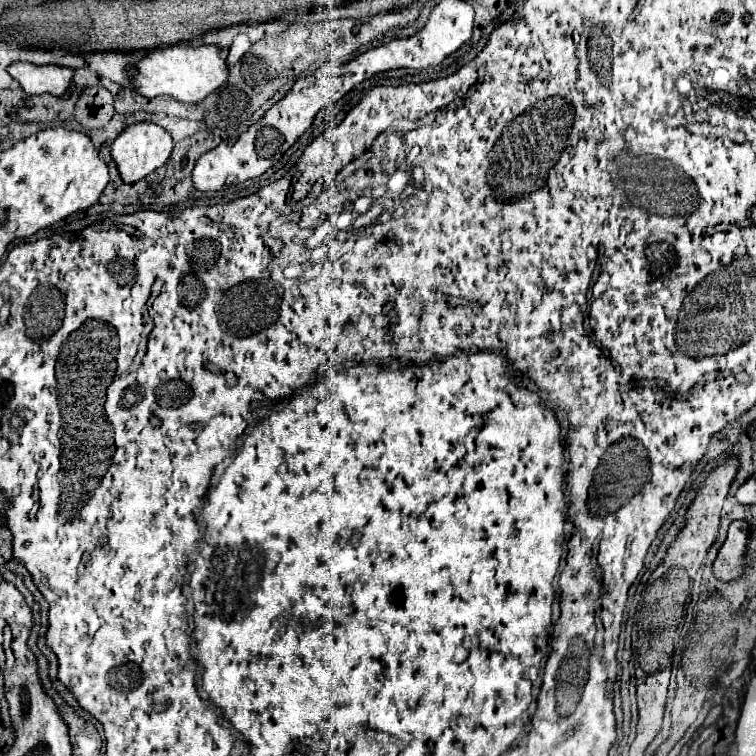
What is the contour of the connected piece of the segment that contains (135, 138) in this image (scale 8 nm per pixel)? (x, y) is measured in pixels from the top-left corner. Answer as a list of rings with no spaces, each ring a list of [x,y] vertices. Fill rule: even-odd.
[[[142,121],[142,123],[134,123],[134,125],[126,127],[112,143],[112,159],[118,167],[124,183],[136,183],[140,179],[144,179],[146,175],[150,175],[152,171],[162,167],[168,161],[170,153],[172,153],[170,133],[150,121]]]

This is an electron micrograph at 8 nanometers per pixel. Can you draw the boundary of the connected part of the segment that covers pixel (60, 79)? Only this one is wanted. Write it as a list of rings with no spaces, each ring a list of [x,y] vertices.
[[[12,63],[8,73],[22,85],[28,95],[64,95],[72,83],[74,69],[60,65],[32,65],[32,63]]]

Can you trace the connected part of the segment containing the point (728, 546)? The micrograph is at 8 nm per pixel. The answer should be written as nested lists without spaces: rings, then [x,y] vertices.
[[[732,521],[728,529],[728,537],[720,547],[714,561],[714,577],[718,581],[730,581],[742,573],[744,563],[744,545],[748,539],[748,523]]]

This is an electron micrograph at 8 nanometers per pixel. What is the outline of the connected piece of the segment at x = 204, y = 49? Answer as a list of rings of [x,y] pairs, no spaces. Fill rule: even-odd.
[[[172,45],[150,51],[138,65],[136,89],[142,95],[158,97],[170,95],[182,103],[200,103],[212,91],[222,87],[228,81],[228,63],[222,59],[222,49],[216,45],[202,45],[202,47],[186,47],[186,45]]]

